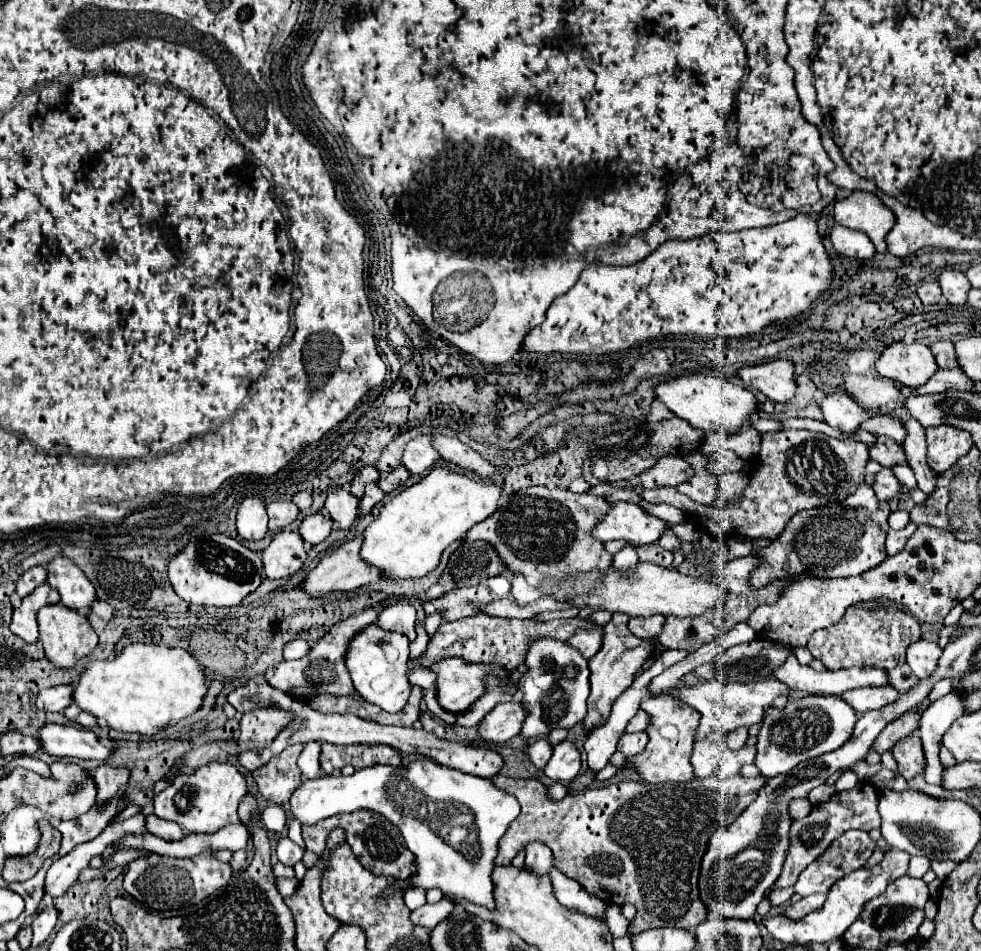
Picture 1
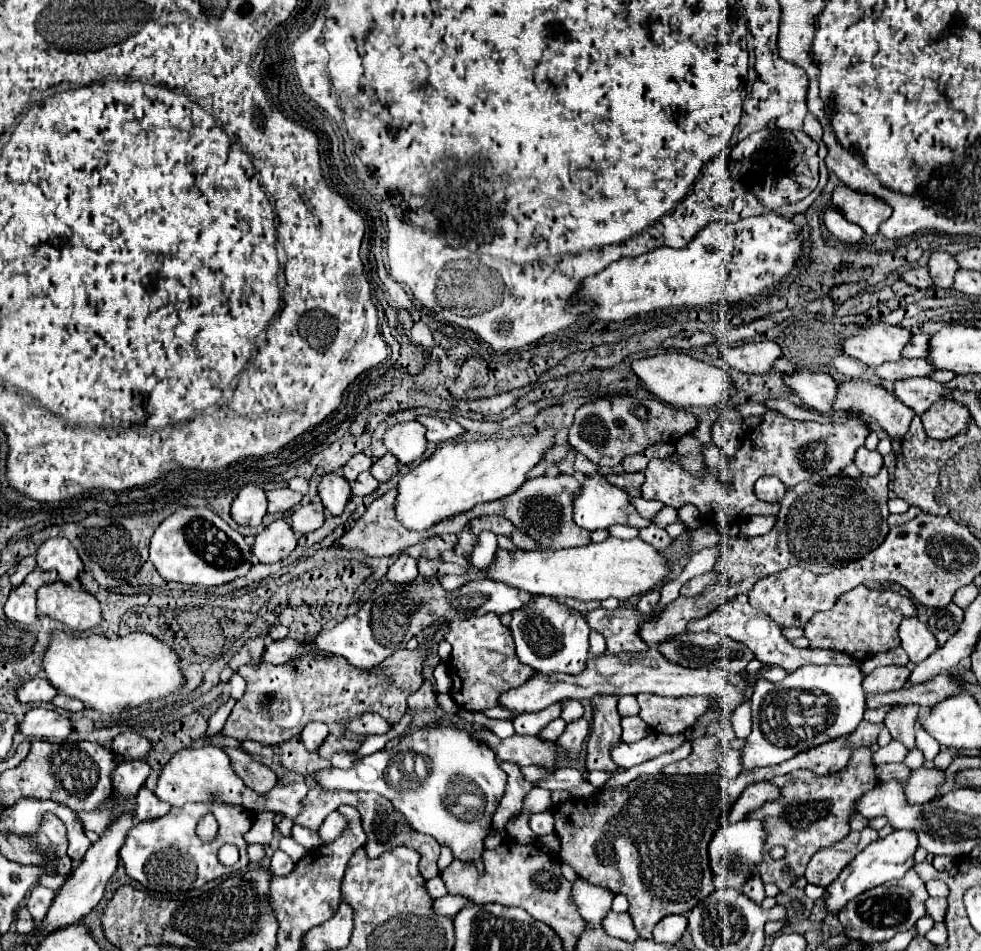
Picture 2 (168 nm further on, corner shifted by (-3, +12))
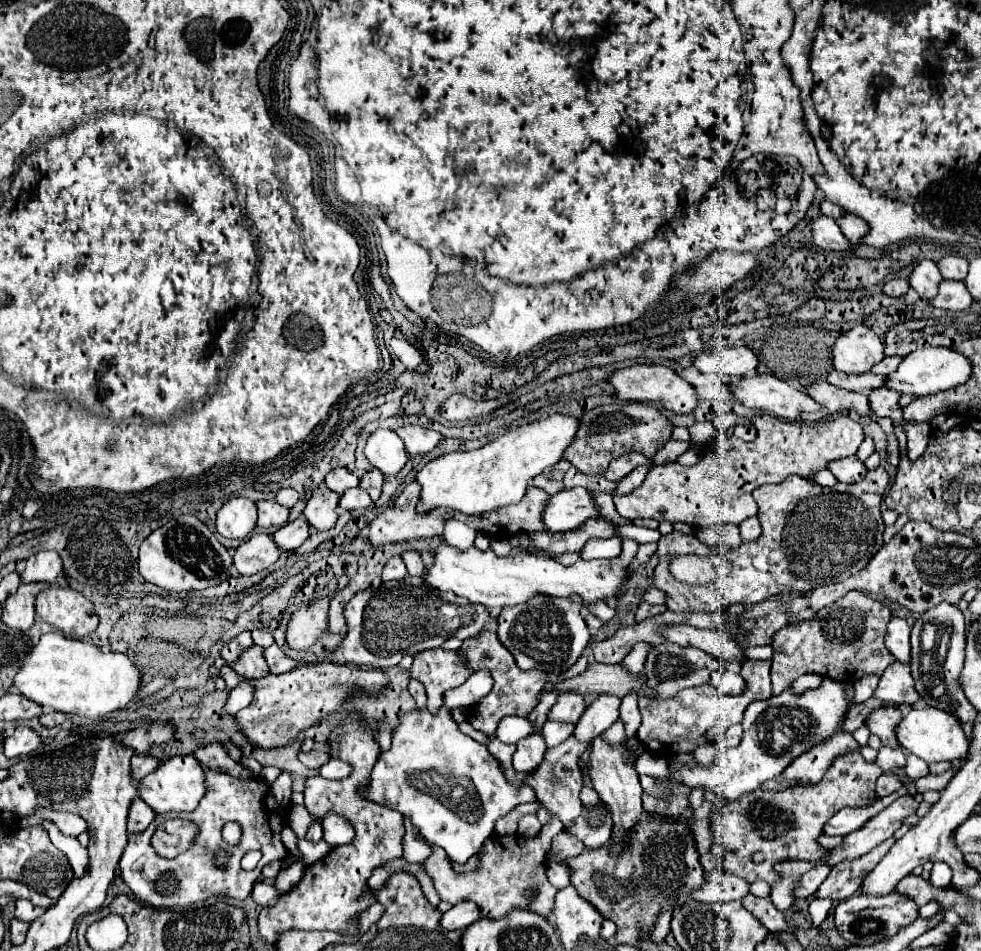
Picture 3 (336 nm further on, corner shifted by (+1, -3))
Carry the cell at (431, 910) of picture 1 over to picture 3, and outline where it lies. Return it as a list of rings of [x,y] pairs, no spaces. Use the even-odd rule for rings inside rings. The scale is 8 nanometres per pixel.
[[[462,901],[458,905],[454,905],[448,913],[442,915],[442,921],[440,925],[444,929],[466,929],[468,925],[472,925],[476,919],[480,917],[480,911],[478,911],[478,905],[476,903],[470,903],[470,901]]]

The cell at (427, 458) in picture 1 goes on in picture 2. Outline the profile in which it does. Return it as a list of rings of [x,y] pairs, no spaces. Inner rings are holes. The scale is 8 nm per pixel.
[[[418,420],[396,424],[384,434],[384,444],[402,464],[410,464],[426,452],[426,428]]]

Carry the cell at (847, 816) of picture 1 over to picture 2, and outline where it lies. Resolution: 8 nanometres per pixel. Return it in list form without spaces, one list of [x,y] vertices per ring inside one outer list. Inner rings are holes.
[[[856,748],[844,770],[820,776],[812,784],[794,780],[792,784],[782,786],[782,796],[778,800],[764,804],[760,810],[748,816],[762,820],[768,832],[764,846],[764,864],[758,868],[764,884],[772,882],[782,892],[788,890],[794,878],[804,876],[806,864],[814,852],[842,840],[846,832],[850,832],[850,816],[856,814],[854,802],[858,802],[858,796],[864,796],[878,782],[870,758],[872,758],[870,748]],[[774,846],[782,846],[786,850],[782,860],[774,860],[770,856],[770,850]]]

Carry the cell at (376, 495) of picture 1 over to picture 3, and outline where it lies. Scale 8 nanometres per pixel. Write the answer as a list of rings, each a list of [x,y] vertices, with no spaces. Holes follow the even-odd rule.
[[[360,487],[342,493],[342,495],[340,495],[340,501],[338,501],[338,505],[340,505],[342,509],[346,509],[346,511],[362,509],[362,507],[368,507],[370,503],[372,503],[370,495],[366,495],[366,491],[362,491]]]

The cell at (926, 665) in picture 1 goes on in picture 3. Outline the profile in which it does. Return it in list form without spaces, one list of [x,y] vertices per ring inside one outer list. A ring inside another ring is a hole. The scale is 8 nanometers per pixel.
[[[890,619],[884,643],[898,661],[910,661],[910,625],[904,619]]]

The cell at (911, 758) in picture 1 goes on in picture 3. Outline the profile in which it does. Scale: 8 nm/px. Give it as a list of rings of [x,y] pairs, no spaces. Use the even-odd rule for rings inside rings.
[[[882,705],[880,709],[872,711],[866,717],[866,727],[870,729],[870,733],[880,737],[882,745],[894,749],[894,747],[900,747],[896,741],[896,735],[894,735],[894,729],[900,719],[902,719],[902,713],[894,705]]]

